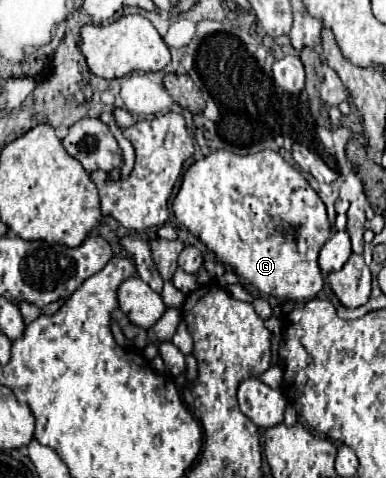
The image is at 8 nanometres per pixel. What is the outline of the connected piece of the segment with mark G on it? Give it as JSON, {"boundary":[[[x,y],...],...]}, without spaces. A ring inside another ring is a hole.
{"boundary":[[[214,149],[208,157],[194,161],[186,169],[172,207],[178,223],[190,229],[218,261],[230,265],[240,279],[250,281],[260,293],[278,299],[306,301],[316,297],[322,289],[324,277],[318,267],[318,253],[332,235],[326,205],[280,153],[264,149],[254,155],[236,155],[226,149]]]}

